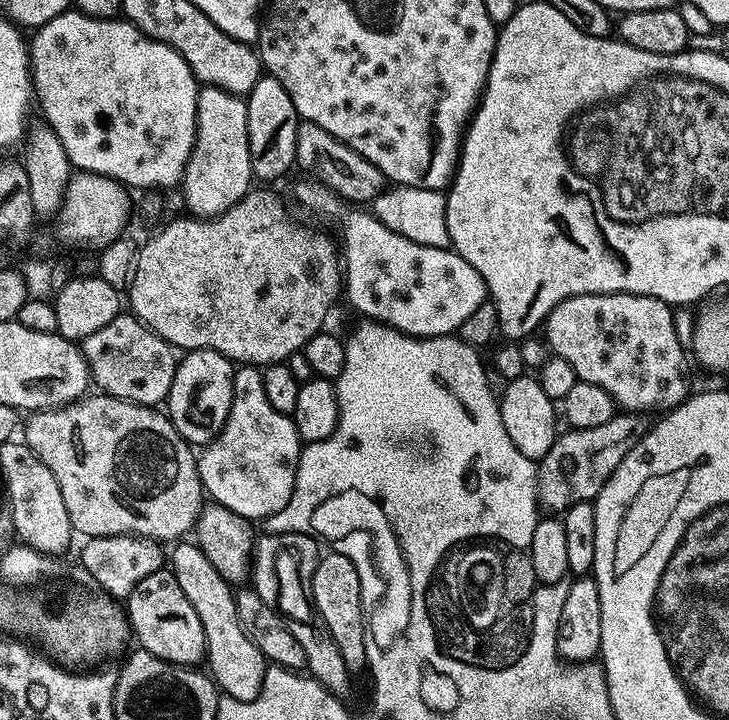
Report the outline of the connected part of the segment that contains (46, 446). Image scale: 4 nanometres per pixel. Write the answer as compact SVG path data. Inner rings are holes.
M53 406L43 410L36 410L31 413L28 425L24 428L23 439L31 448L34 455L54 474L54 482L58 482L58 490L62 490L62 502L66 502L66 514L70 514L70 522L77 533L81 532L81 537L91 538L93 536L122 536L133 534L136 536L146 536L157 542L164 540L179 541L193 529L197 517L202 511L202 498L204 499L204 485L200 482L200 472L196 468L197 457L193 449L180 439L171 419L163 411L158 410L154 416L60 416L60 406ZM168 492L172 492L173 498L164 501Z

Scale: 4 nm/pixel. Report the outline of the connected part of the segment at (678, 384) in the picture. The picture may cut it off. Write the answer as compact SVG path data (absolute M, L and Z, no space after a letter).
M594 292L566 297L544 316L543 332L547 347L555 355L570 362L570 366L576 371L577 380L585 380L598 386L613 405L625 413L663 414L684 403L690 395L688 360L684 357L686 345L676 332L673 309L663 300L653 296L636 296L632 292Z

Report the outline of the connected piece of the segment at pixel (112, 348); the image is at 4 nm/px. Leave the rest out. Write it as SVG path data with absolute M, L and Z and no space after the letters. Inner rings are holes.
M132 314L115 316L110 322L106 322L100 330L94 330L92 334L82 340L82 355L95 387L101 393L147 406L160 406L167 401L168 391L174 382L178 363L177 357L175 355L172 357L171 351L173 352L173 349L167 340L156 335L147 324L143 324Z

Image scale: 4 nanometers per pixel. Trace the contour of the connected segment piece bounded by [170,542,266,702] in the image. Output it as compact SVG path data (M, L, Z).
M180 542L170 552L170 571L178 578L182 594L186 594L198 622L202 622L206 641L206 665L217 689L227 699L238 702L250 702L258 698L264 685L266 661L263 654L254 646L254 642L244 631L238 600L232 597L227 581L221 579L217 571L208 562L195 543Z

